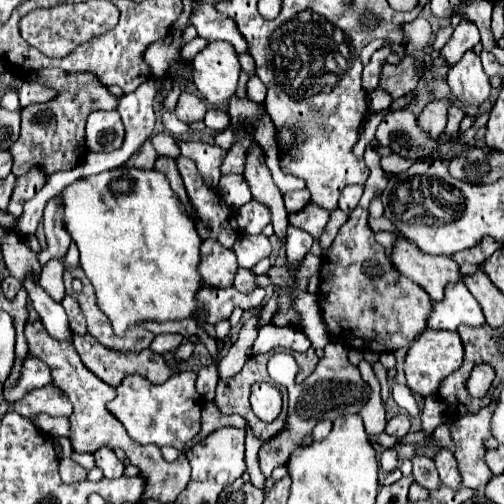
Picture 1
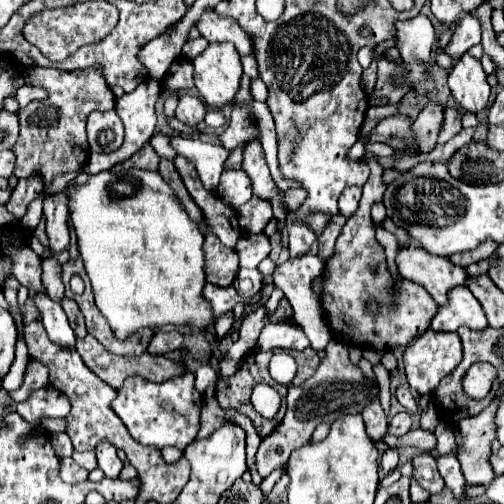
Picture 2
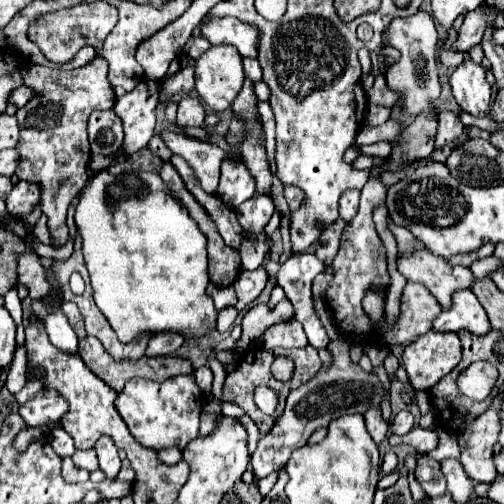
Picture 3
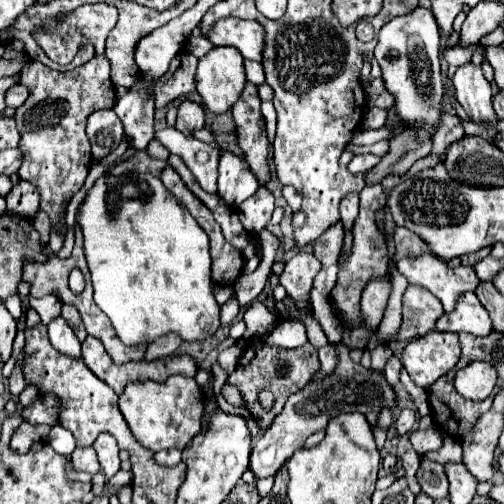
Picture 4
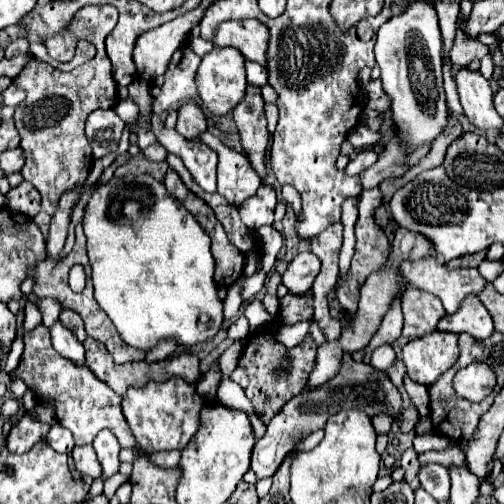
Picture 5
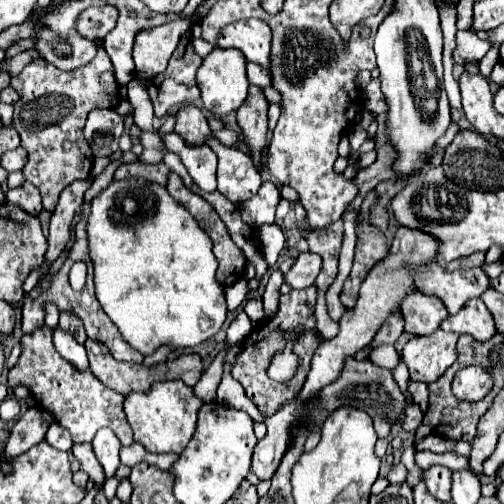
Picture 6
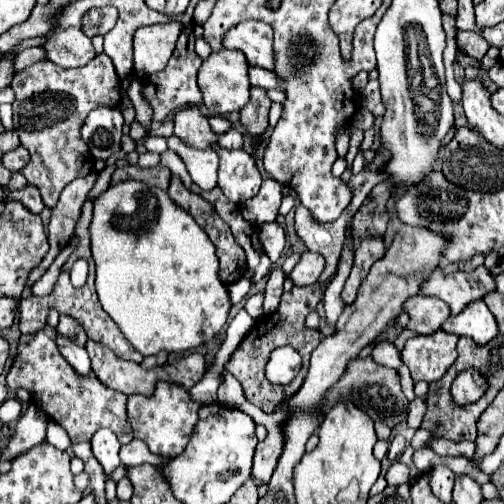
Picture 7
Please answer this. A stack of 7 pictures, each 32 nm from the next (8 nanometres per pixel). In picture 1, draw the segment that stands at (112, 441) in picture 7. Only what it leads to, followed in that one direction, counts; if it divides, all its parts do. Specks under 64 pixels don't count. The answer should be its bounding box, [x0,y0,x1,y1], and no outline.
[94,448,124,478]

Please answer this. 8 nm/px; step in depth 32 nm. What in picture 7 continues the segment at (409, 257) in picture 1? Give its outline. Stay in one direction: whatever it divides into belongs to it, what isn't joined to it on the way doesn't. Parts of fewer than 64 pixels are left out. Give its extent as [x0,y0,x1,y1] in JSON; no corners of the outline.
[422,266,496,314]

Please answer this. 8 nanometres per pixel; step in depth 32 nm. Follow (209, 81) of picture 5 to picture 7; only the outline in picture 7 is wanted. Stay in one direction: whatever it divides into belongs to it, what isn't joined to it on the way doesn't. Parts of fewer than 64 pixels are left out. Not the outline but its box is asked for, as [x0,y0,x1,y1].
[198,50,250,114]

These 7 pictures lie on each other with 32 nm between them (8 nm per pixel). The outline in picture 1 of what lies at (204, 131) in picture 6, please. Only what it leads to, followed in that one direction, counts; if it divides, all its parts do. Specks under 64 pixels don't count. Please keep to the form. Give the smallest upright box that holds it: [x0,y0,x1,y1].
[176,92,208,124]

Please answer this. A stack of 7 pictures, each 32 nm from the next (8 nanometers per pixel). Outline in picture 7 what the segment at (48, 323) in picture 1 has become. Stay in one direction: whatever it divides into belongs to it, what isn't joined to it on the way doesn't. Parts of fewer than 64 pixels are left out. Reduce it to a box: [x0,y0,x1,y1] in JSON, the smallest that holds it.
[56,336,92,376]

